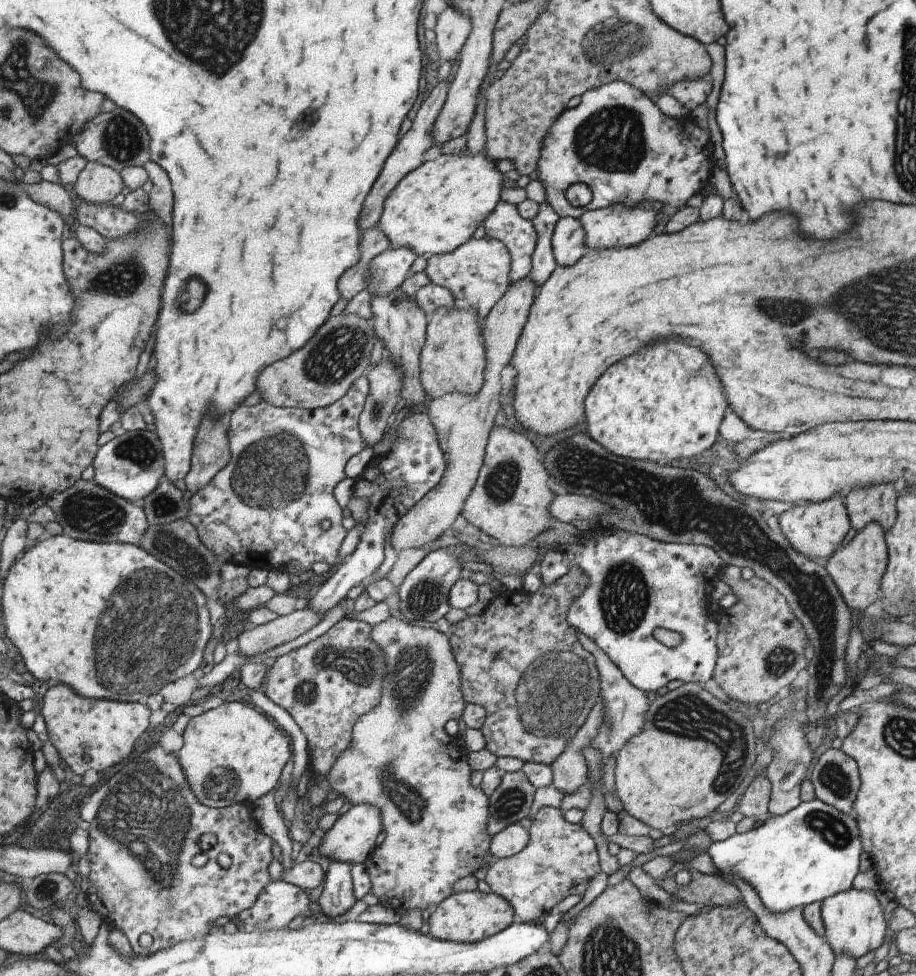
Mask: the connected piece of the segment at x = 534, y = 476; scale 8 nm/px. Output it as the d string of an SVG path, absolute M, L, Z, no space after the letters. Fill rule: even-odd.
M499 418L489 431L481 468L460 514L497 544L522 547L551 526L549 505L555 495L547 486L549 479L550 474L531 442L511 432Z

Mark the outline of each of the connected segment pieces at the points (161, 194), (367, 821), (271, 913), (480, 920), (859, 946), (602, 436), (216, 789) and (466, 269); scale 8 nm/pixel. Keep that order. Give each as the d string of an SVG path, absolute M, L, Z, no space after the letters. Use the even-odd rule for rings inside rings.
M147 160L142 167L152 184L148 192L148 208L154 210L155 214L159 217L159 222L171 222L173 200L167 175L151 160Z
M360 803L352 805L345 813L338 816L331 828L327 829L322 837L314 841L317 857L328 858L329 861L347 863L348 865L361 864L373 852L375 838L381 832L381 819L378 810L371 805Z
M271 880L257 894L254 903L235 915L237 931L248 933L253 929L280 929L287 927L299 914L308 914L310 920L318 920L308 906L302 888L285 881Z
M457 891L447 895L441 902L430 909L428 919L431 937L456 943L474 943L498 933L514 922L511 905L493 891L483 893L475 891Z
M853 888L824 898L820 902L820 916L826 943L834 954L847 955L854 960L867 952L876 951L886 938L887 926L885 912L881 910L873 892Z
M663 338L609 366L587 394L583 408L586 434L605 450L628 459L666 464L707 450L717 438L718 426L727 406L727 397L721 390L717 374L709 366L709 358L685 340Z
M231 701L214 709L191 717L182 733L183 746L175 754L181 767L187 786L197 802L206 807L221 809L233 803L255 803L257 798L265 796L279 784L279 774L289 758L289 742L279 730L259 713L245 704Z
M485 235L479 239L469 238L448 253L426 258L424 271L431 283L451 293L455 309L474 309L476 322L482 326L487 313L510 284L510 256L499 239Z

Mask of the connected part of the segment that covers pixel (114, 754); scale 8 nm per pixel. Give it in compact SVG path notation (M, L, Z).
M58 683L42 693L40 709L42 726L33 723L30 731L37 736L40 749L45 742L55 746L59 751L59 759L81 776L89 770L98 773L121 764L133 752L133 744L149 728L149 710L141 704L123 704L123 701L109 699L88 699L78 695L72 687Z

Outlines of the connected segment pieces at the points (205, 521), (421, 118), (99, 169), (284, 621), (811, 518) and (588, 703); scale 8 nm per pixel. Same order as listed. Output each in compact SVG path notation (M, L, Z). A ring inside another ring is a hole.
M358 376L343 397L324 407L300 409L274 407L265 401L253 407L239 404L226 418L229 462L218 470L210 481L190 497L187 520L195 527L199 542L208 548L221 563L265 567L273 570L301 569L309 571L313 562L333 565L345 538L341 519L346 511L337 505L333 486L345 478L343 466L350 456L363 449L358 429L358 416L368 393L368 380ZM329 520L330 528L323 530L319 523Z
M450 77L433 84L431 90L429 90L427 95L423 98L420 108L411 121L411 127L404 136L397 141L395 148L389 153L387 160L382 164L379 176L377 176L373 188L369 190L365 202L363 202L363 208L361 208L361 212L359 212L359 218L357 218L357 226L359 226L361 235L365 231L376 226L385 196L389 194L389 191L403 178L403 176L405 176L405 174L412 171L414 168L417 168L422 163L423 152L433 145L432 138L430 137L432 122L434 116L439 112L441 105L444 103L449 84Z
M93 161L87 163L73 187L87 203L111 202L124 188L118 170Z
M305 607L286 615L279 615L262 625L249 628L242 633L240 632L236 637L238 652L241 656L247 656L247 658L261 656L267 650L271 650L275 646L281 646L281 644L305 634L307 630L317 624L324 614L319 615Z
M833 495L820 503L812 503L806 508L798 505L787 512L779 514L779 532L788 540L788 543L799 554L808 559L825 562L840 546L845 538L850 522L844 507L841 504L841 495Z
M579 572L565 573L563 577L548 585L539 585L533 594L528 594L524 590L506 590L492 598L483 612L477 615L466 615L463 620L456 622L451 627L451 636L448 638L450 649L454 660L459 665L461 680L461 694L465 703L483 708L485 716L480 731L482 732L486 749L490 750L496 757L515 757L525 762L540 762L550 766L554 758L562 752L572 734L578 729L578 726L585 722L586 715L591 710L594 703L600 698L600 686L594 658L590 652L583 648L578 641L576 630L566 621L566 612L573 600L582 593L586 586L586 576Z

